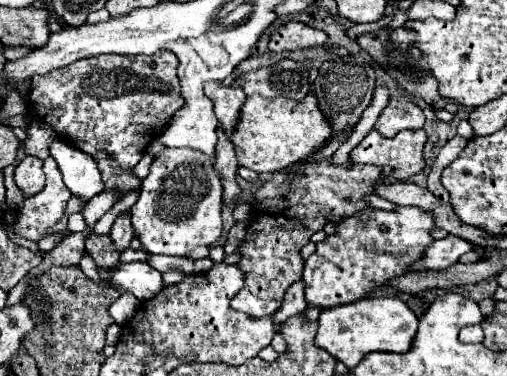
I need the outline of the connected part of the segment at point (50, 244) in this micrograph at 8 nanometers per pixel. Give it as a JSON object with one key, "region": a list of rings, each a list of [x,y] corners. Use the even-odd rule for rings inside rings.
{"region":[[[66,232],[65,234],[52,234],[44,237],[44,239],[38,242],[39,251],[47,253],[50,252],[56,245],[61,243],[66,237],[68,237],[71,233]]]}

